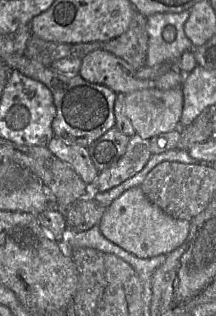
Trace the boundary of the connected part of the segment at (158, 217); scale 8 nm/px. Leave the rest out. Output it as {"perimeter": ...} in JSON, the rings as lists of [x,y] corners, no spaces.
{"perimeter":[[[137,186],[125,191],[110,204],[99,227],[105,238],[125,251],[140,258],[151,258],[167,255],[179,248],[189,235],[190,222],[166,214],[151,203],[141,187]]]}

